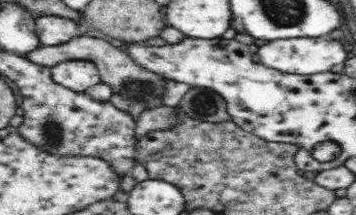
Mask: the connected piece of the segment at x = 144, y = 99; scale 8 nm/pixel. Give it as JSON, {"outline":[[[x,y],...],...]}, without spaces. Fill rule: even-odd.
{"outline":[[[82,35],[82,37],[76,36],[72,38],[72,41],[63,43],[60,47],[40,45],[38,49],[30,50],[30,53],[26,55],[26,59],[32,63],[40,63],[44,67],[49,68],[60,63],[72,61],[72,59],[86,59],[86,61],[96,63],[98,65],[97,70],[100,71],[101,81],[107,83],[112,88],[110,104],[116,106],[118,110],[128,112],[136,121],[142,112],[163,106],[160,95],[164,93],[164,88],[162,88],[164,87],[164,78],[140,65],[136,65],[136,62],[129,57],[127,52],[116,49],[114,45],[110,45],[104,39],[84,37]]]}

